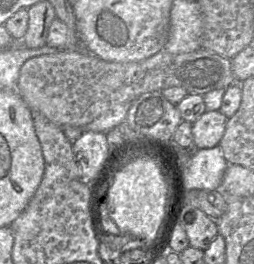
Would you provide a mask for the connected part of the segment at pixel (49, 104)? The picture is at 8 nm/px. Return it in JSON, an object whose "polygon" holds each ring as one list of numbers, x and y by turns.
{"polygon":[[82,44,81,49,78,48,67,48,62,50,57,50,54,53,35,56,27,61,22,65,19,73,19,79,17,82,17,92,25,101,25,103,29,106,29,108,33,112,38,112,44,115,48,120,52,123,56,124,57,126,64,126,64,125,71,125,71,126,83,126,92,122,98,116,103,114,104,112,108,111,109,109,113,108,117,104,121,103,132,103,137,97,144,93,152,92,152,91,162,91,165,88,172,87,172,86,179,86,183,87,188,94,200,94,204,95,212,90,216,89,226,89,230,85,235,83,235,76,232,71,231,66,231,59,226,57,220,56,219,54,212,52,210,50,206,50,200,48,196,51,190,53,183,53,183,54,171,54,167,52,164,48,161,49,158,53,154,54,153,56,136,62,107,62,99,58,98,56,86,51]]}

